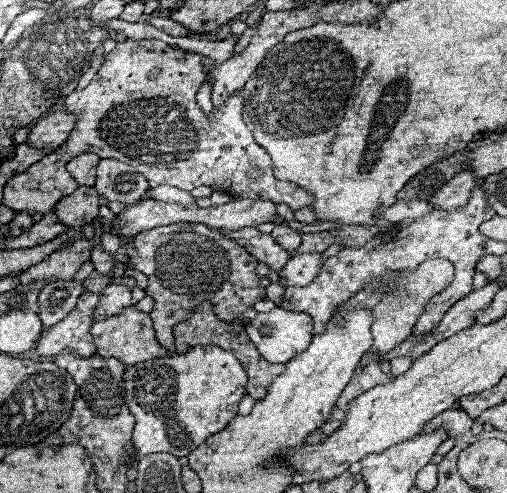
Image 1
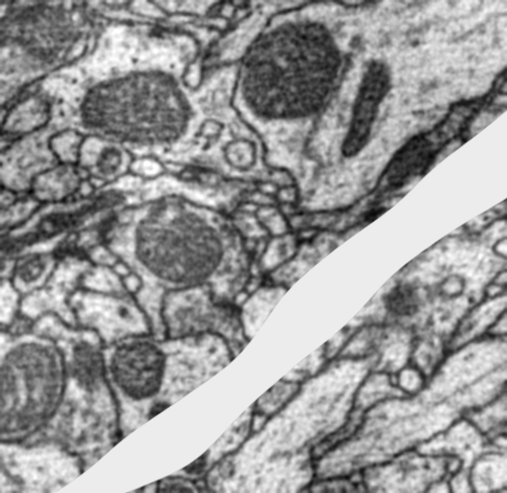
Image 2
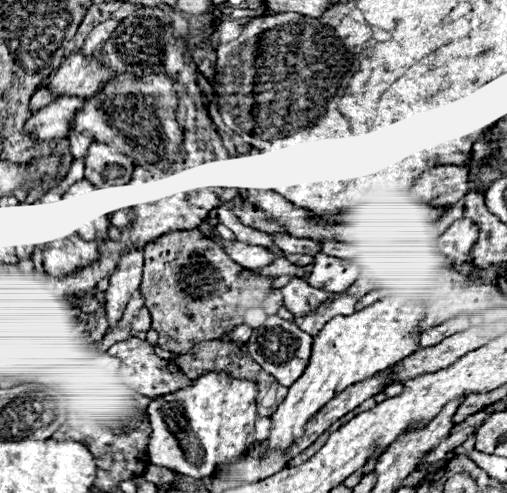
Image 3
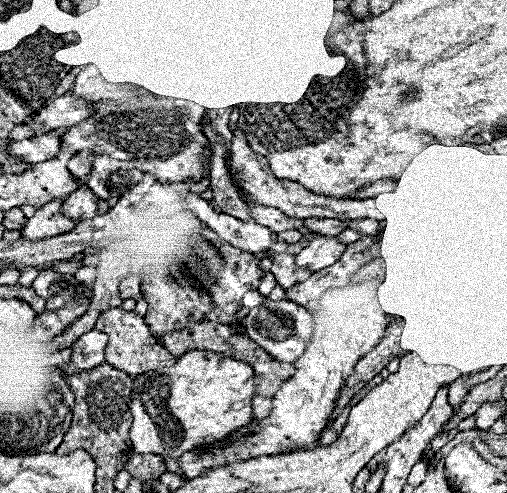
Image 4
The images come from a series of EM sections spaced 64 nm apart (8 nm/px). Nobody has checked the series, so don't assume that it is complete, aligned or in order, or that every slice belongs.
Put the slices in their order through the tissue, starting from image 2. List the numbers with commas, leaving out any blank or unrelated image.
2, 1, 4, 3

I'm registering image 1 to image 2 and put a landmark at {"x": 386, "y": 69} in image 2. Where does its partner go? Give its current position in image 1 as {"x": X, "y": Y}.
{"x": 402, "y": 91}

